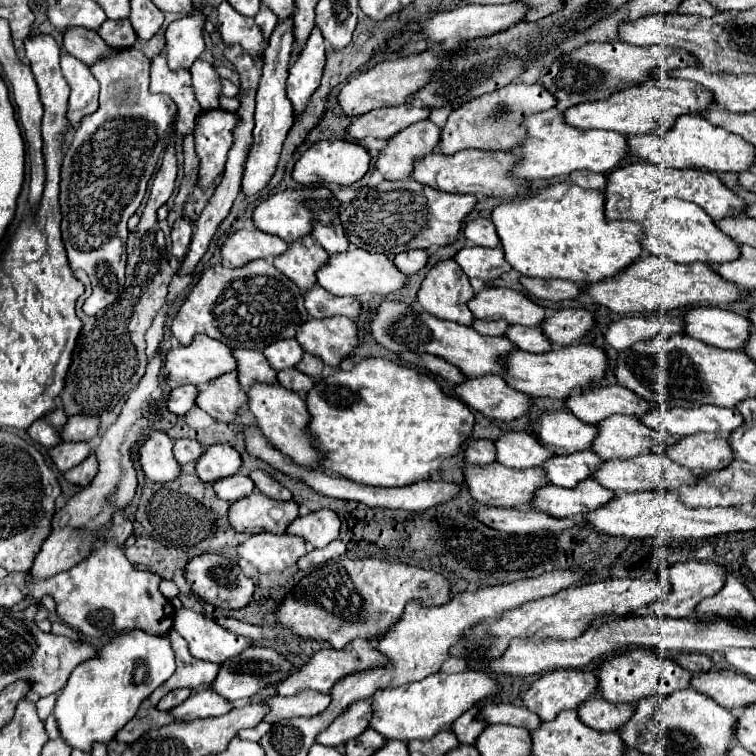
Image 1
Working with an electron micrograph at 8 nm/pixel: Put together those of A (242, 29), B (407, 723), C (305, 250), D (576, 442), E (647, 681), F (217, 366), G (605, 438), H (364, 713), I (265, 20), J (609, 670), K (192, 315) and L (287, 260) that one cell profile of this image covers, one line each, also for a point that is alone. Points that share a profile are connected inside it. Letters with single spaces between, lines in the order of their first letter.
A
B
C L
D
E J
F
G
H
I
K

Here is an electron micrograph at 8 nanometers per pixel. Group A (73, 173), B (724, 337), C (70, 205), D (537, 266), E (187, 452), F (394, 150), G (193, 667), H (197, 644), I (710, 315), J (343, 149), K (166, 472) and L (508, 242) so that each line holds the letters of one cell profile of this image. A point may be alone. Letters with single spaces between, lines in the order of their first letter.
A C
B I
D L
E
F
G
H
J
K

